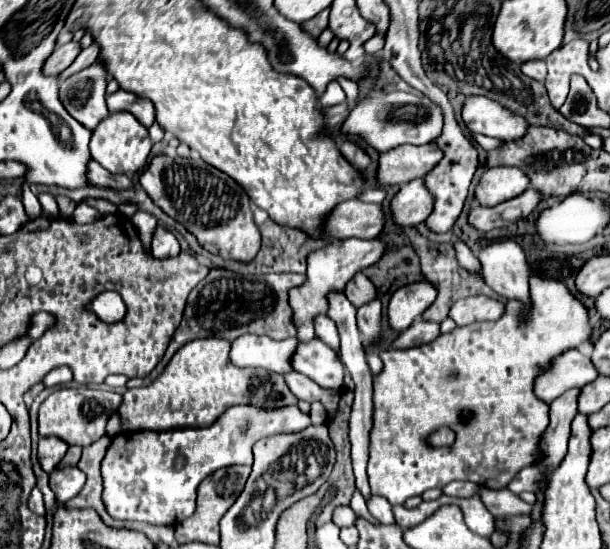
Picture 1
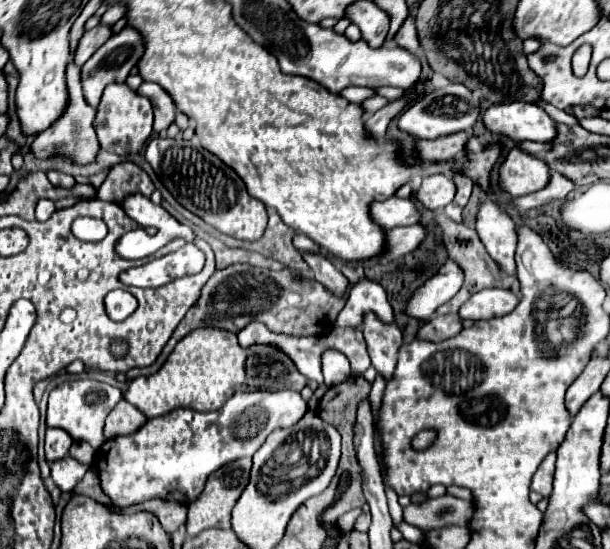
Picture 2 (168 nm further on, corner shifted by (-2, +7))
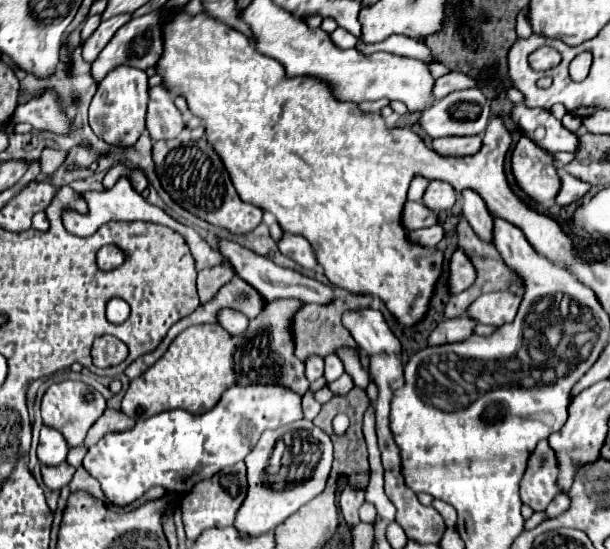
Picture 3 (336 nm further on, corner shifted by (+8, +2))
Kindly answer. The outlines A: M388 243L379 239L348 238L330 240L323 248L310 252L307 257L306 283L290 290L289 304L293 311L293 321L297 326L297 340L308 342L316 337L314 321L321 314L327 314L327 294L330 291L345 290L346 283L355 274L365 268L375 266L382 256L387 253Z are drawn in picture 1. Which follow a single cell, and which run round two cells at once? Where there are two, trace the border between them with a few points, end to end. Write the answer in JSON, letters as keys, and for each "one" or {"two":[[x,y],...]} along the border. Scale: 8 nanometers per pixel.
{"A":"one"}

